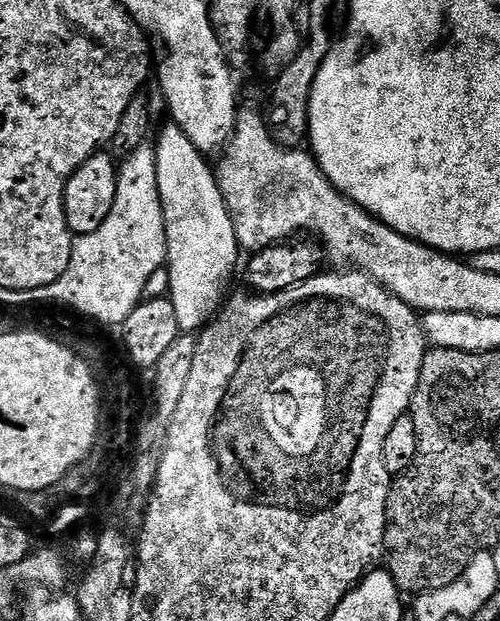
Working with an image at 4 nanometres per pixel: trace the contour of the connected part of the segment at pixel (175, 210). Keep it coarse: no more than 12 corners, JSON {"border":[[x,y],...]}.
{"border":[[178,125],[156,141],[178,329],[222,309],[234,221]]}

